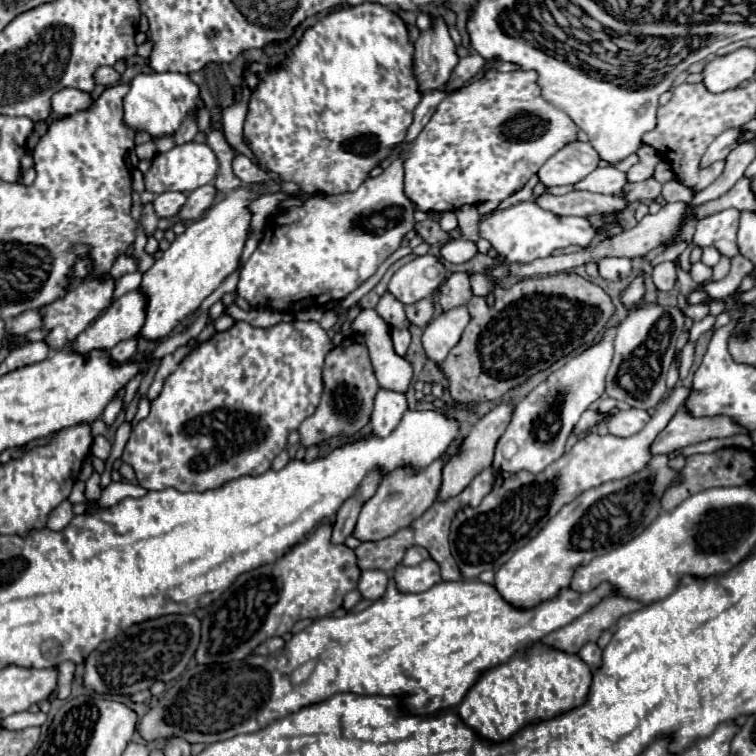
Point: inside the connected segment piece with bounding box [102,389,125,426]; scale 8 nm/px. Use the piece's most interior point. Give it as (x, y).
(110, 413)

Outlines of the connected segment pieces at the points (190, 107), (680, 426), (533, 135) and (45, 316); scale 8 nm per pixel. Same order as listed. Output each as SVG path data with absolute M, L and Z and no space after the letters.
M147 73L137 75L131 81L131 91L127 93L125 123L135 131L147 131L153 137L173 135L177 127L199 107L199 87L185 73Z
M681 409L671 419L667 429L655 439L653 453L655 455L659 455L659 453L669 455L675 449L683 449L683 447L695 445L699 441L733 437L739 433L747 433L747 431L733 417L727 417L727 415L695 417L695 415L689 415L685 409Z
M487 71L479 81L473 81L451 95L447 95L423 131L413 143L401 143L393 147L391 159L405 153L405 197L419 211L455 211L463 205L479 205L483 201L503 201L517 189L521 189L541 165L555 155L561 147L577 139L577 125L567 113L551 105L541 97L535 71L497 73Z
M85 243L73 245L73 253L75 253L75 263L67 275L69 277L67 293L61 299L55 299L53 303L39 309L39 315L43 321L41 327L47 331L47 337L43 341L53 351L73 347L73 343L77 341L77 335L81 335L81 331L85 331L113 303L113 291L115 291L117 279L113 279L109 273L103 273L103 275L93 273L93 259L89 255L89 245Z

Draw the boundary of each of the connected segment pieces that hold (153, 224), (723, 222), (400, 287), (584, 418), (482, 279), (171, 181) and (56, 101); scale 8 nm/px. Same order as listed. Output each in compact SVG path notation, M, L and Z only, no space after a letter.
M145 203L143 213L141 213L141 225L145 227L147 235L153 235L153 231L157 229L157 221L159 221L159 217L153 211L153 203Z
M725 209L721 213L709 215L697 223L693 243L699 247L717 247L721 255L735 257L739 253L737 247L737 225L739 225L739 211Z
M427 253L405 263L389 281L389 291L401 303L417 303L431 297L447 279L447 269L439 257Z
M585 411L585 413L581 415L577 427L575 427L575 433L585 433L585 431L589 431L589 427L593 427L599 419L601 419L599 413L595 413L595 411Z
M473 275L471 287L473 287L473 295L487 295L491 289L491 283L487 281L485 275Z
M185 143L177 145L167 153L157 153L153 159L151 169L145 173L145 189L151 193L165 193L165 191L181 191L181 193L191 193L201 185L207 185L215 179L219 169L215 153L201 143Z
M61 89L59 93L53 95L51 99L53 105L53 113L55 115L73 115L77 111L83 111L85 107L93 105L93 97L85 91L77 91L77 89Z

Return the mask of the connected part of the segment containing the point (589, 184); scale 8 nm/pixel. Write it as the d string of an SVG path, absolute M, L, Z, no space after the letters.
M597 167L593 173L589 173L583 181L575 185L575 189L585 189L593 193L605 193L605 195L619 195L625 189L625 173L615 167Z

